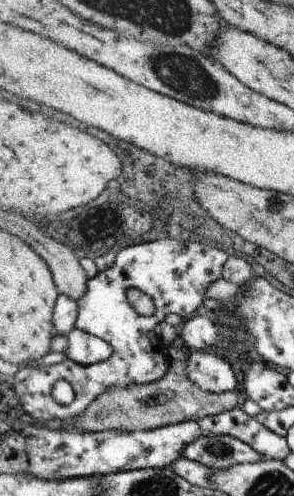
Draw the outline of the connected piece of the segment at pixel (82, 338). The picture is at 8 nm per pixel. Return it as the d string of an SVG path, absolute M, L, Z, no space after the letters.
M77 327L68 335L66 352L75 363L88 366L111 359L114 347L101 336Z

